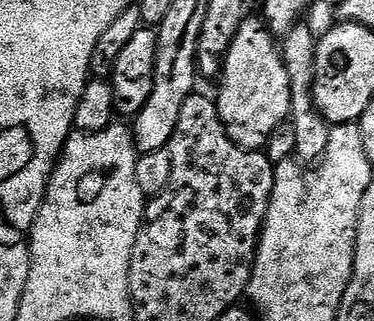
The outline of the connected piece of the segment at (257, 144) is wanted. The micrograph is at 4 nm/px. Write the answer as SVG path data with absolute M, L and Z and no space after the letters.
M261 17L243 18L236 40L232 40L226 57L222 59L218 84L216 101L228 136L240 148L262 150L268 136L289 119L292 92L279 43Z

